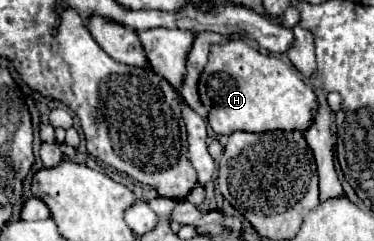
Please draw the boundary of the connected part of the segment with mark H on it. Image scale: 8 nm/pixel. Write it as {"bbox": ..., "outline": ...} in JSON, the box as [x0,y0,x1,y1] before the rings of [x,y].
{"bbox":[199,38,317,136],"outline":[[[233,38],[227,44],[211,46],[209,62],[199,78],[199,98],[209,110],[207,122],[219,136],[229,136],[237,130],[267,132],[267,130],[301,130],[305,132],[313,120],[317,96],[289,64],[277,56],[261,54],[244,38]]]}

